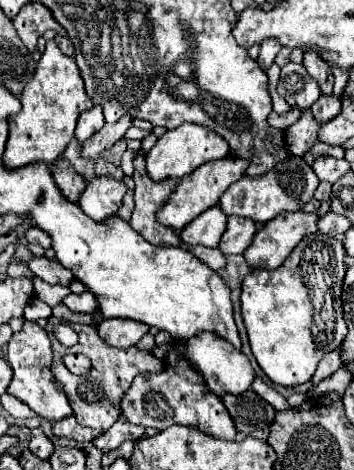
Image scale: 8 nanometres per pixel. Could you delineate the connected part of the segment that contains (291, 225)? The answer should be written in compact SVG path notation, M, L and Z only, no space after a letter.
M287 212L267 222L257 234L253 244L245 250L245 260L251 268L273 270L285 262L291 250L307 234L317 232L317 214Z

